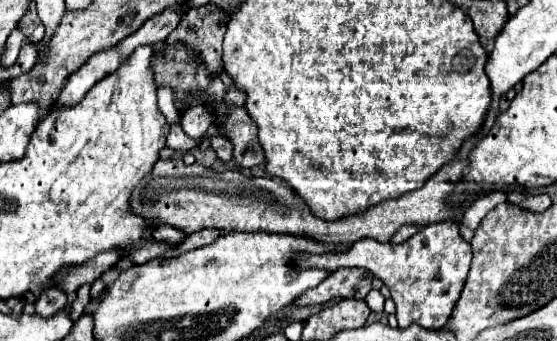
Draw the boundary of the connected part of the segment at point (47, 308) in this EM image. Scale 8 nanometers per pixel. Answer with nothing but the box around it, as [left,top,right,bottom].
[34,286,68,316]

